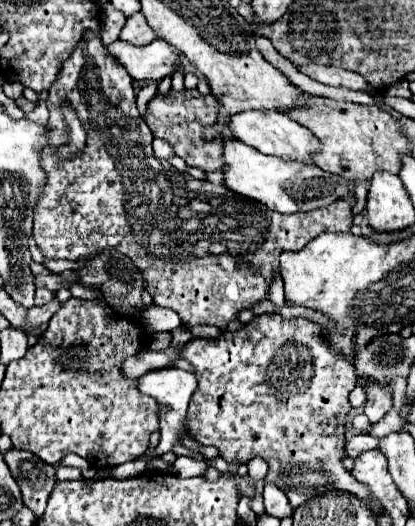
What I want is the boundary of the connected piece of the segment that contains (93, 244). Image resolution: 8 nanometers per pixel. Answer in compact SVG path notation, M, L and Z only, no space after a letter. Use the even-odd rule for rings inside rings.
M86 32L84 40L78 44L78 48L74 50L74 54L62 64L62 70L60 70L60 76L52 82L50 86L50 94L48 94L48 100L46 100L46 106L50 110L50 120L48 120L48 126L50 126L50 140L48 140L48 148L42 152L42 158L40 158L40 166L44 168L46 172L46 184L36 200L36 206L34 206L34 240L40 248L40 252L46 256L46 258L66 258L66 260L86 260L90 258L92 254L104 250L104 248L116 248L118 252L124 252L132 262L134 260L142 260L142 264L136 264L136 268L140 270L144 282L148 284L148 290L150 290L150 296L154 300L156 306L162 306L162 308L172 308L182 324L186 328L192 328L196 324L210 324L210 326L218 326L218 328L226 328L228 322L232 322L236 318L236 314L244 308L250 308L252 304L258 304L266 298L268 294L268 286L272 282L272 274L280 268L278 266L278 256L280 252L284 250L292 250L292 252L298 252L306 246L306 242L318 238L320 234L324 232L350 232L352 228L352 210L350 210L350 204L346 200L336 200L334 204L326 206L326 208L316 208L316 210L310 210L310 212L296 212L296 214L280 214L280 212L272 212L270 208L262 206L260 202L256 200L250 200L246 196L240 196L232 190L228 190L226 186L214 186L206 180L196 180L188 174L182 174L178 172L176 168L164 168L162 162L154 156L152 152L152 132L148 128L148 124L144 122L144 118L140 116L138 108L136 108L136 96L134 96L134 90L132 90L132 78L124 72L124 68L120 68L120 64L116 64L116 60L112 60L112 56L104 54L104 44L100 40L100 32ZM62 104L70 104L76 112L76 116L80 118L82 126L86 128L86 134L88 134L88 140L82 148L82 152L78 152L74 158L70 160L60 160L52 154L52 148L60 148L60 144L64 144L64 134L66 134L66 122L64 122L64 116L60 114L60 106Z

